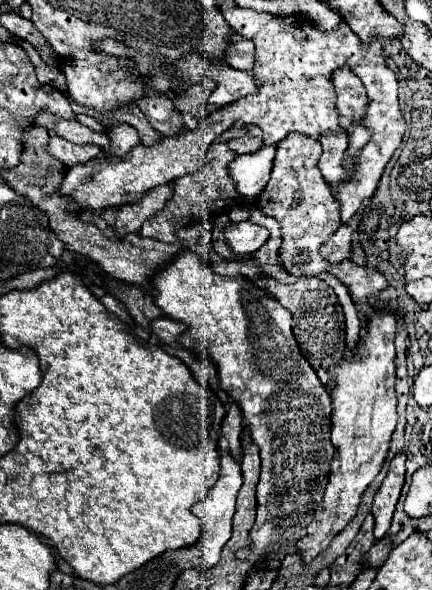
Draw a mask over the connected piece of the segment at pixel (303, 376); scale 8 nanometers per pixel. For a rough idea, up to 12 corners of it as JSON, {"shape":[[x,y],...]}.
{"shape":[[181,253],[155,305],[261,455],[237,559],[279,569],[323,501],[331,395],[291,313]]}

